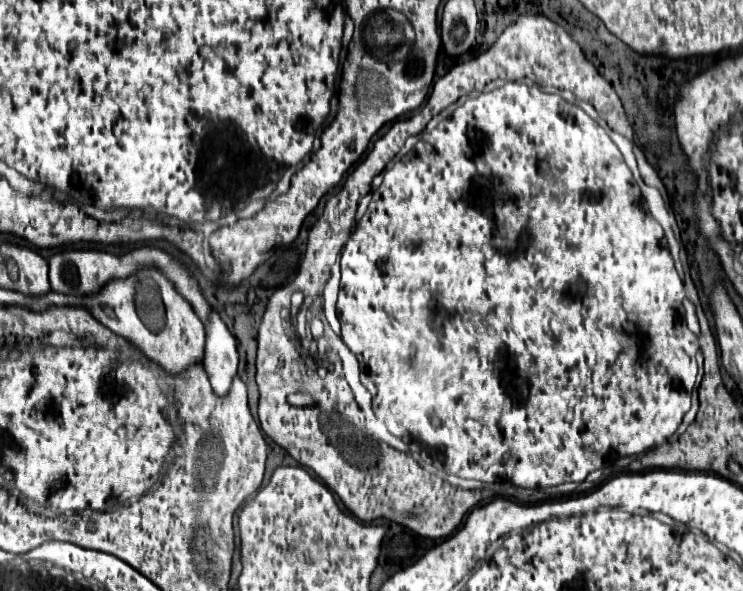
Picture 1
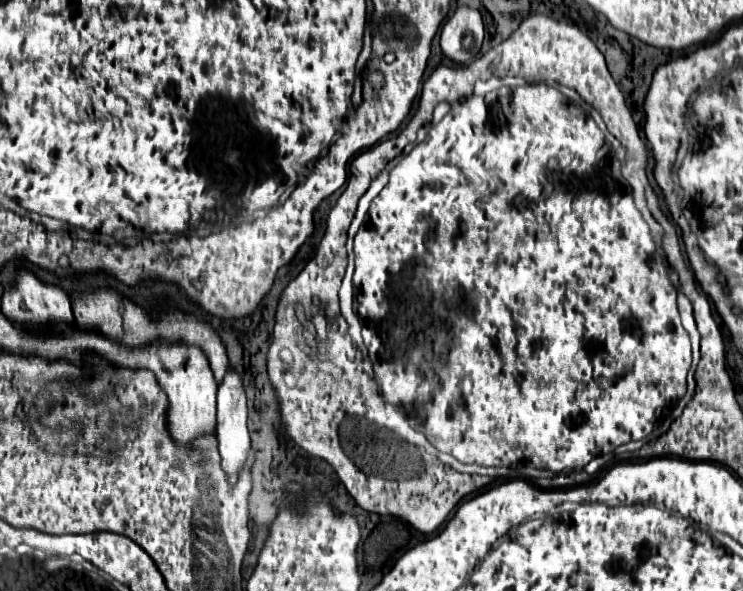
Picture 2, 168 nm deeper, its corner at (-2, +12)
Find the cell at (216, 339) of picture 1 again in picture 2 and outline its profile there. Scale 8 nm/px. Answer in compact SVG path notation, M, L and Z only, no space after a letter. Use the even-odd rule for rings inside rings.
M234 370L226 372L226 378L222 386L218 388L218 426L216 426L216 436L218 436L218 452L220 452L220 464L222 470L226 472L226 480L232 486L248 458L250 450L250 434L248 434L248 424L246 424L246 396L244 388L240 382L240 376Z

